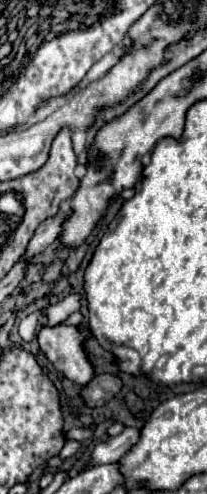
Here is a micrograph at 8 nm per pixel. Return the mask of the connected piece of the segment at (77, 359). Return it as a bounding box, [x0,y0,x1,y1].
[39,325,93,385]

